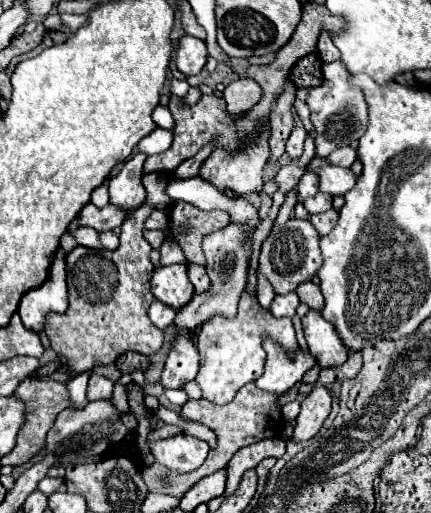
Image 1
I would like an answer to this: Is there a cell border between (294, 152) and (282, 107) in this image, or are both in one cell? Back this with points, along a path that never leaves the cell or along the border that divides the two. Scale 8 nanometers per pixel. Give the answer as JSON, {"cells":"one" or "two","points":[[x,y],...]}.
{"cells":"two","points":[[286,153],[286,144],[288,138],[290,137],[290,134],[292,133],[292,130],[295,127]]}

